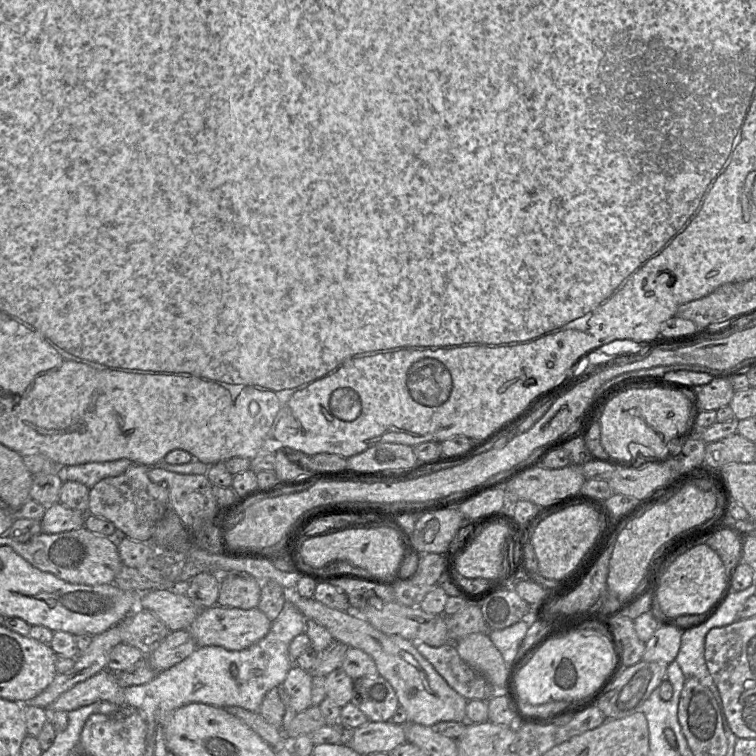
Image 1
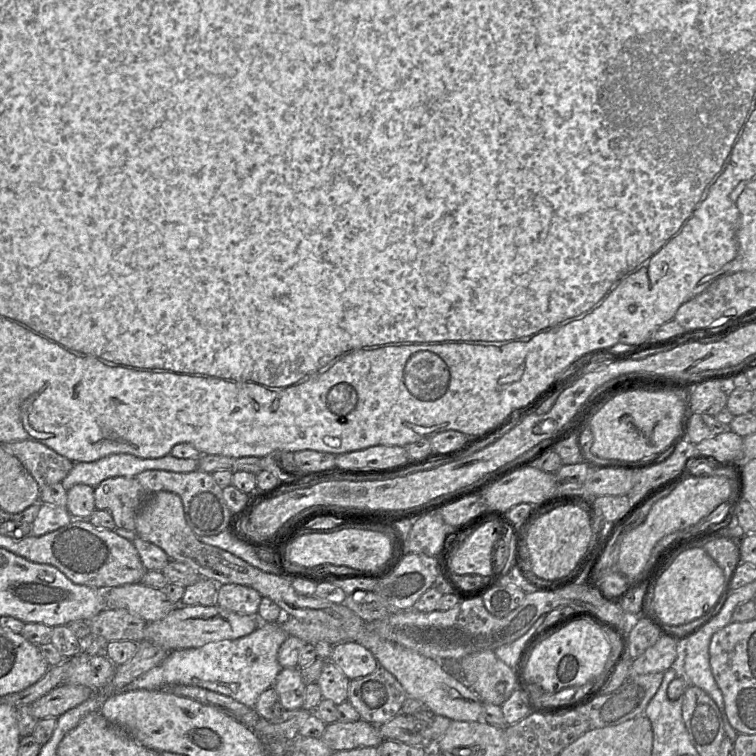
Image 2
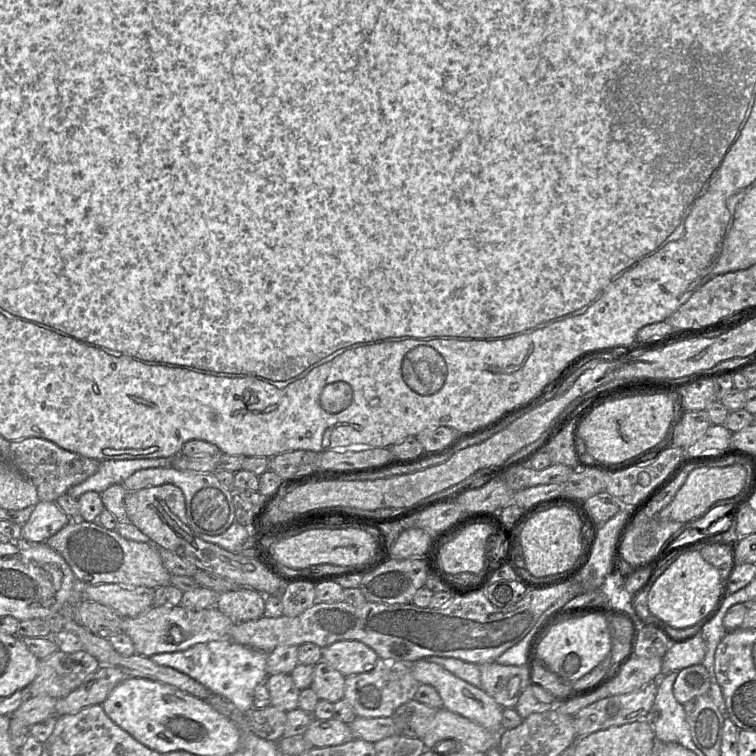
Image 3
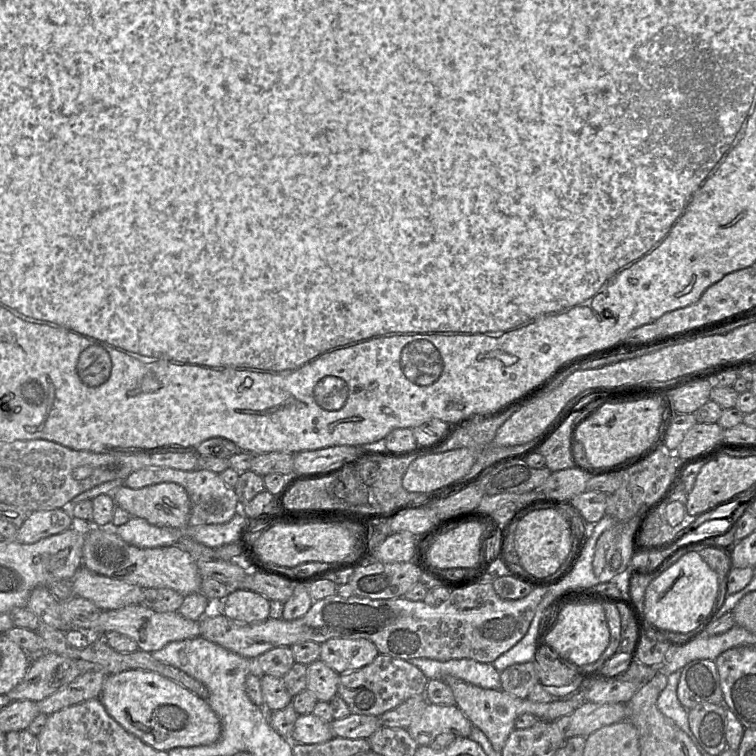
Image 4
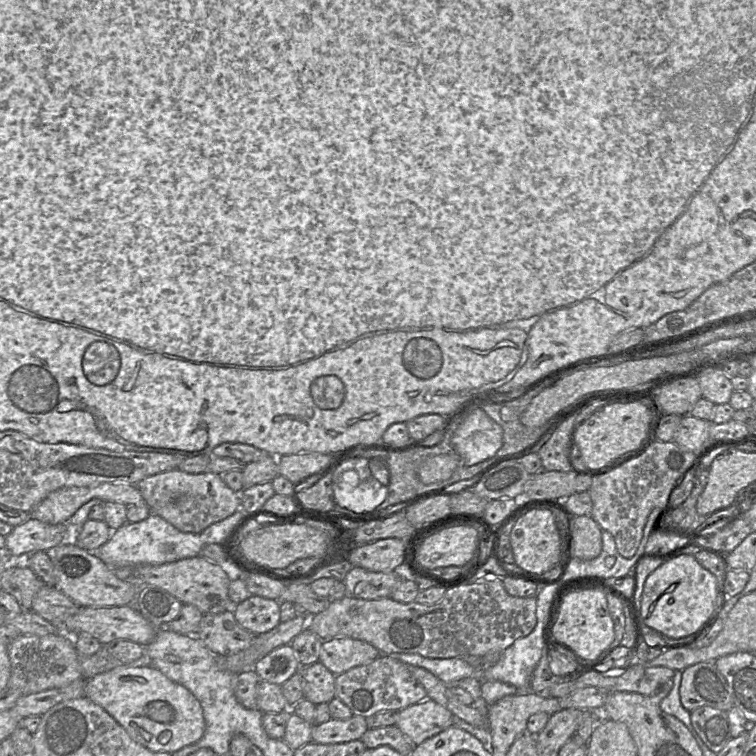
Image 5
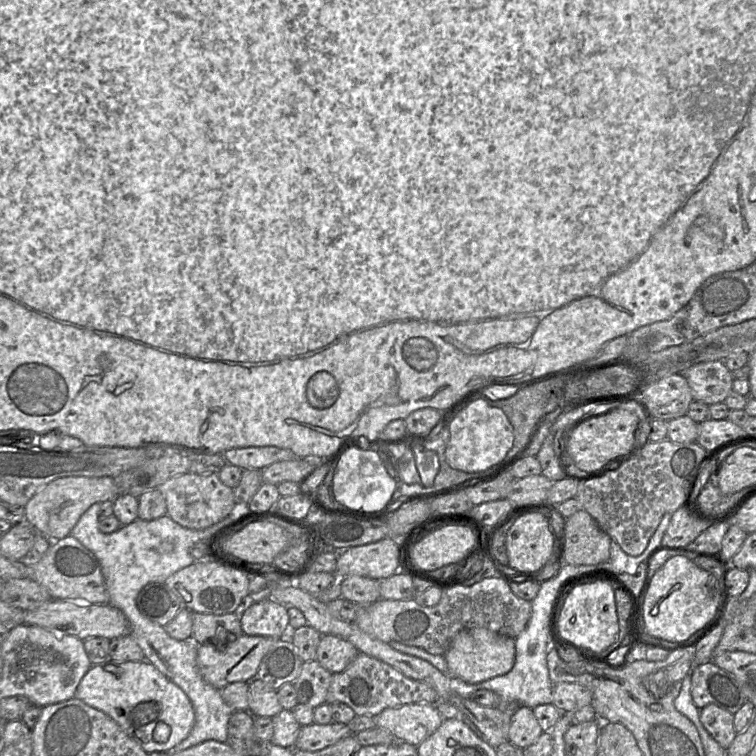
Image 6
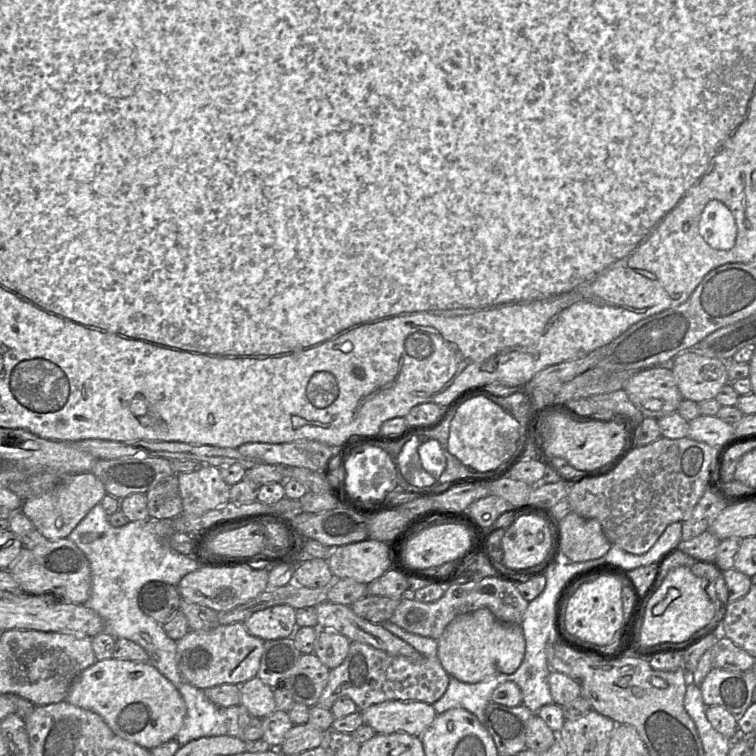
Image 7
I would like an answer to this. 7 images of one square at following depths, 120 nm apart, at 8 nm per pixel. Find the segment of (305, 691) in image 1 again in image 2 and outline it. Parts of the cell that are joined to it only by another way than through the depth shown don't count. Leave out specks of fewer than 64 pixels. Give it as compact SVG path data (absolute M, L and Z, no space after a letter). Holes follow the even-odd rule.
M282 668L273 687L278 693L285 710L302 708L305 701L306 684L303 682L299 668Z

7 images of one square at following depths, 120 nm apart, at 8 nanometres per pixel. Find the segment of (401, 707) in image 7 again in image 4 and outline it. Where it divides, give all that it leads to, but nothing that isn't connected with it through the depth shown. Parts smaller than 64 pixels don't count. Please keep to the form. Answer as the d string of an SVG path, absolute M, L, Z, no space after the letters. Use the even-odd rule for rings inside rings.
M428 702L419 721L406 730L419 746L430 744L441 734L453 734L467 738L473 728L470 720L456 706L444 706Z

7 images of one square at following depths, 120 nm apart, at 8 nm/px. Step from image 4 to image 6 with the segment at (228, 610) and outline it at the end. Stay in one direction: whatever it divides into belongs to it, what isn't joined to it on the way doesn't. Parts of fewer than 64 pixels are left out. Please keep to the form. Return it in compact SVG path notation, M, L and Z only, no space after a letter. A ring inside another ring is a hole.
M264 599L250 604L240 615L244 634L281 638L289 630L287 606Z

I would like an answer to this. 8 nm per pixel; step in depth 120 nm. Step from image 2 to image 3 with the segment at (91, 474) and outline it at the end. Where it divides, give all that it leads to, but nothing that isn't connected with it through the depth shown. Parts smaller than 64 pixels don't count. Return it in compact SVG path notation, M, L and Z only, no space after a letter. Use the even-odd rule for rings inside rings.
M173 457L136 459L136 460L108 460L100 461L97 471L83 482L72 486L66 493L78 499L88 491L103 492L113 484L122 484L136 471L147 468L172 467Z

